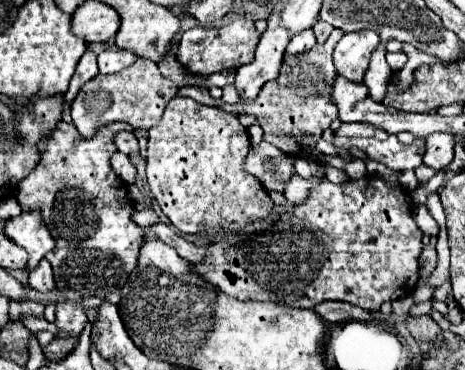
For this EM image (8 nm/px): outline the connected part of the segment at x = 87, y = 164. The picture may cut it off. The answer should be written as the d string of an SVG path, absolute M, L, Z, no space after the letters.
M60 122L44 140L38 142L42 158L36 164L36 168L18 184L18 192L16 192L22 210L24 212L38 210L50 234L56 240L56 248L50 254L46 254L46 260L52 264L54 270L56 290L68 302L84 310L98 308L104 300L112 304L120 302L120 290L128 280L130 272L136 268L138 250L146 242L144 230L132 220L136 208L128 196L128 186L110 168L110 158L116 152L114 136L124 130L134 132L134 126L126 122L112 122L100 126L92 138L82 138L76 126Z

